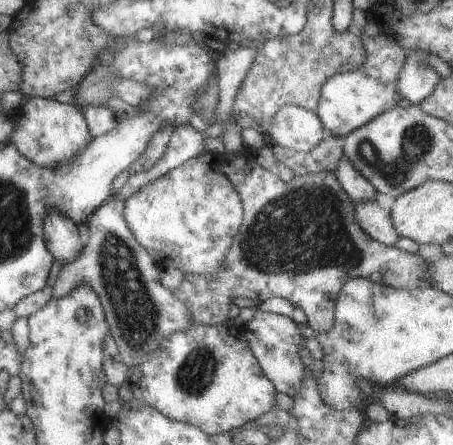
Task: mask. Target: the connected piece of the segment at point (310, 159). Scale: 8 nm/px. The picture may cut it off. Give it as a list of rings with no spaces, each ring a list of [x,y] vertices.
[[[330,134],[306,152],[272,144],[270,138],[266,138],[265,145],[272,149],[278,162],[284,162],[293,174],[298,176],[318,171],[334,172],[343,157],[342,137]]]

